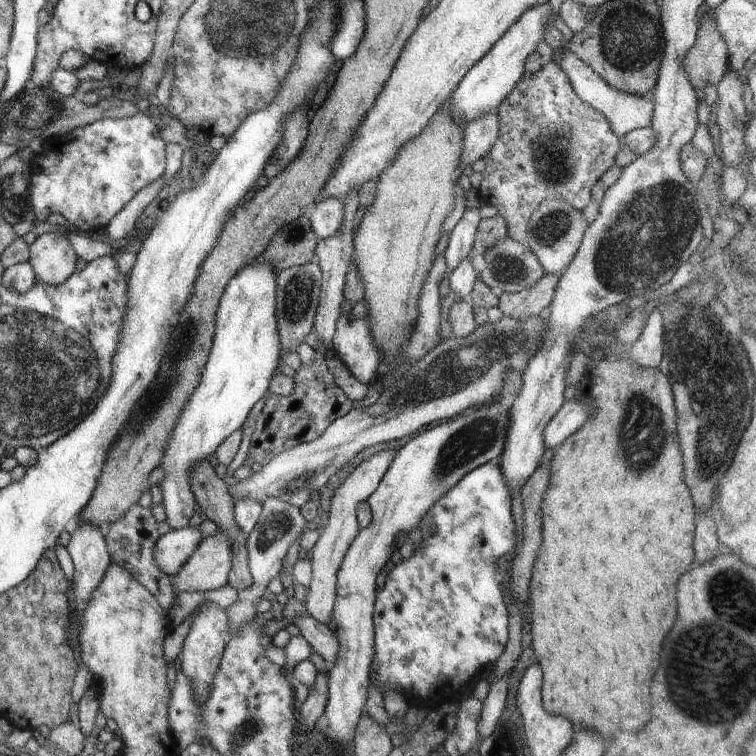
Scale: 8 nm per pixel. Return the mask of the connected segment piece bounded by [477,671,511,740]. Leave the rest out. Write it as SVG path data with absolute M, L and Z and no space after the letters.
M504 674L500 680L496 680L491 685L489 693L483 702L483 708L479 719L477 720L478 726L478 740L489 737L490 734L495 732L496 724L500 724L498 718L502 714L504 706L506 706L506 696L508 696L508 674Z

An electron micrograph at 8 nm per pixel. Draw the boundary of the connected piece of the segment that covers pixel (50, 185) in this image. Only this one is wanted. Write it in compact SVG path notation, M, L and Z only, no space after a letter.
M138 112L128 118L100 119L78 127L46 141L41 154L36 154L30 162L30 200L36 220L44 223L52 213L64 216L70 226L82 232L103 231L105 226L134 198L136 193L162 174L166 168L166 145L162 140L156 120Z

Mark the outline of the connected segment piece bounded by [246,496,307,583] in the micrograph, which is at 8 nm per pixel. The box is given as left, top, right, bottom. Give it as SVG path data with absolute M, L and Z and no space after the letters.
M266 498L262 504L262 511L259 518L248 536L247 547L249 552L249 567L255 579L268 583L276 576L279 576L284 557L288 554L290 544L301 536L307 529L301 509L282 502L280 498Z

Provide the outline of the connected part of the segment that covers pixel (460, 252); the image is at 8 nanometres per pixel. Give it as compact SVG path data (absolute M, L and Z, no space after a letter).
M472 206L472 208L465 209L462 218L452 228L452 232L449 234L448 245L444 251L446 272L444 272L444 278L440 280L440 284L468 256L468 252L473 248L480 220L482 220L480 206Z

